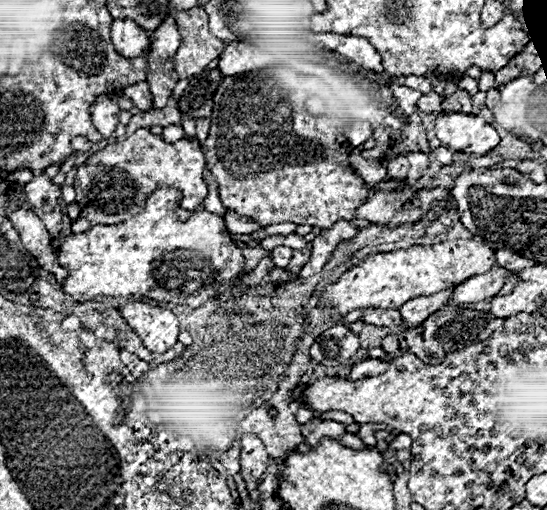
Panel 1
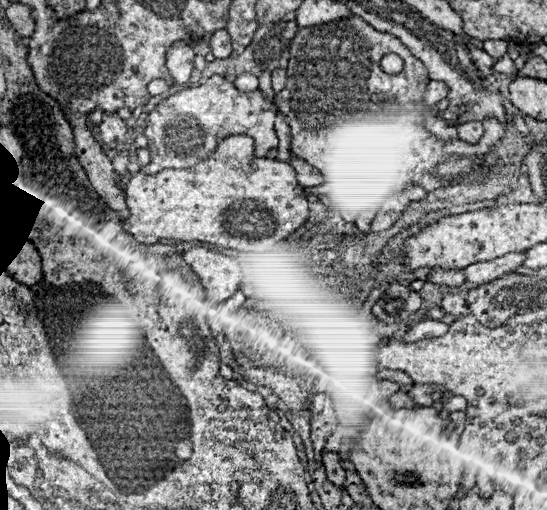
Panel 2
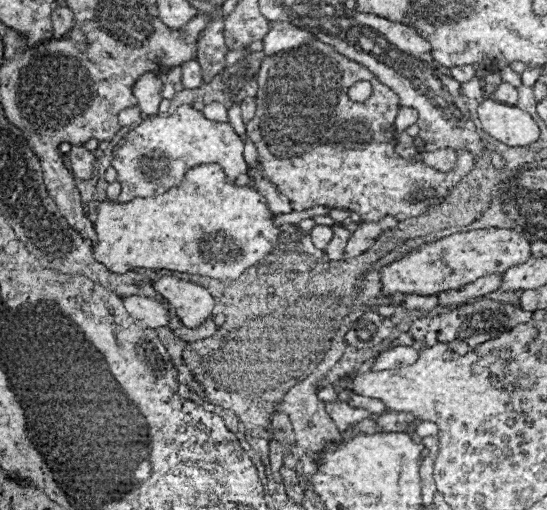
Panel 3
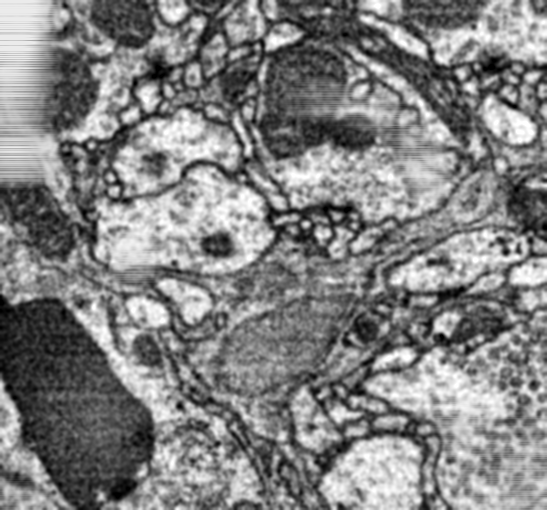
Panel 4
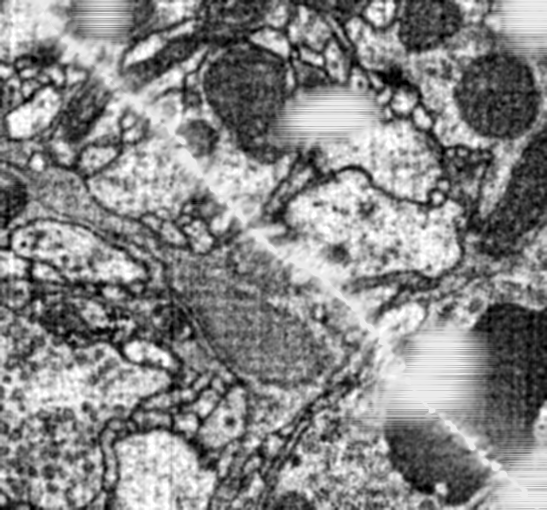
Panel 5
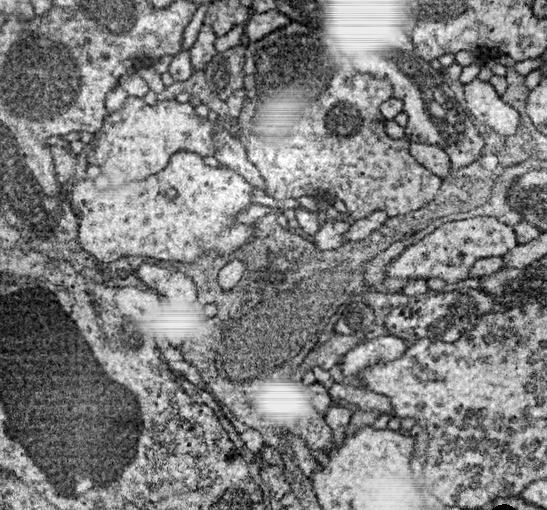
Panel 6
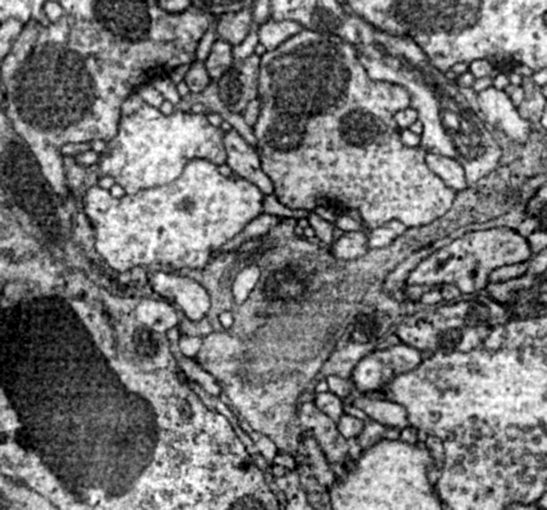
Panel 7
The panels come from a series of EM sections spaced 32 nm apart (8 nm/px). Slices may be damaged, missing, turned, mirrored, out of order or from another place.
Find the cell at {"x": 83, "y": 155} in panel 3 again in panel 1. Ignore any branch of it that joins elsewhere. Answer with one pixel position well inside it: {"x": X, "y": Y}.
{"x": 42, "y": 193}

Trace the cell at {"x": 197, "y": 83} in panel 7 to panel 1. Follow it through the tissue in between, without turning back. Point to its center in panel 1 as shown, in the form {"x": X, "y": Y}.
{"x": 139, "y": 93}

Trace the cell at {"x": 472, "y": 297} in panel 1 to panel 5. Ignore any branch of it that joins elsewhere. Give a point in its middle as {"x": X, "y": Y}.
{"x": 1, "y": 262}

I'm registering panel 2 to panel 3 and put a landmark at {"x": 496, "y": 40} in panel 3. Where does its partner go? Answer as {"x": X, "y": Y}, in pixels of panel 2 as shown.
{"x": 528, "y": 14}

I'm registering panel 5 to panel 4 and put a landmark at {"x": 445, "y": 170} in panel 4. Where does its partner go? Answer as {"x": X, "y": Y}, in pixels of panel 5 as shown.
{"x": 95, "y": 164}

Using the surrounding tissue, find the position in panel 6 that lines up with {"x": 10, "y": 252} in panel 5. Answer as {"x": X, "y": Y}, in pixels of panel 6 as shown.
{"x": 516, "y": 248}

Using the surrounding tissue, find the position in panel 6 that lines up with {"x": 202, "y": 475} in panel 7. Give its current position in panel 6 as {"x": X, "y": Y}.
{"x": 188, "y": 466}

